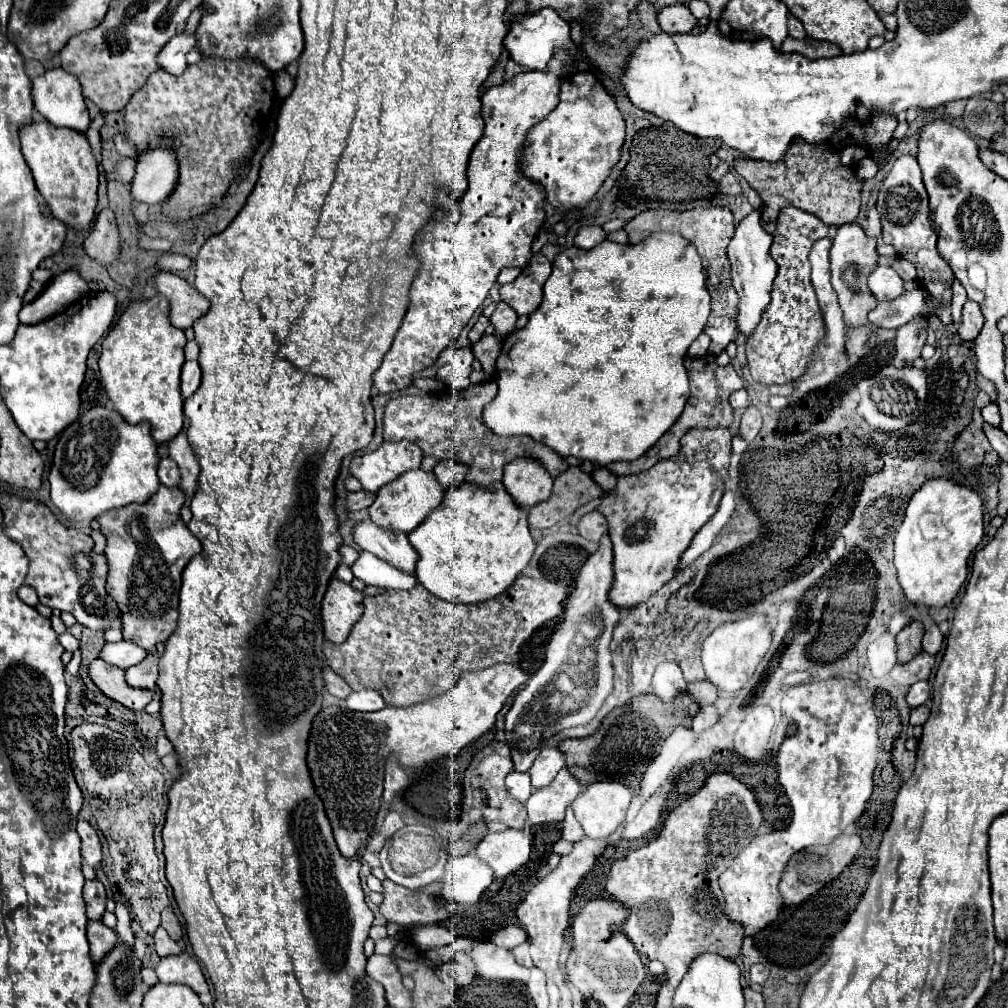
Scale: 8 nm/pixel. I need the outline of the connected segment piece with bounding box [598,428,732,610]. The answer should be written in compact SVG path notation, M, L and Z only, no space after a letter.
M692 428L680 440L680 452L670 458L654 464L646 472L636 476L620 476L616 488L602 500L598 512L602 512L608 520L608 532L614 544L614 582L608 592L610 604L620 610L636 608L646 602L656 590L660 590L668 580L676 574L676 564L694 534L714 516L718 510L718 502L722 498L722 486L728 478L728 462L730 462L730 440L732 434L728 428Z

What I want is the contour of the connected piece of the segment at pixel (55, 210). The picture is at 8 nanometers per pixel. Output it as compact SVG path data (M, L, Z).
M48 120L36 122L20 128L22 154L34 174L36 186L48 202L52 214L62 218L74 230L86 232L94 218L96 208L96 188L98 188L98 164L92 154L92 146L82 132L54 126Z

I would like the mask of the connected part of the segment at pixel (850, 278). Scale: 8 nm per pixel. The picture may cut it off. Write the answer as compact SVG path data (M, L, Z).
M842 224L838 228L838 234L834 236L832 240L832 248L830 248L830 270L832 270L832 286L840 298L840 308L844 312L844 322L846 326L870 326L872 330L878 330L874 328L874 324L870 324L866 320L866 312L870 312L870 308L874 308L874 298L870 296L870 290L866 286L866 280L870 276L870 272L876 268L876 260L878 260L878 252L876 252L876 238L870 238L866 236L866 232L858 226L858 224Z

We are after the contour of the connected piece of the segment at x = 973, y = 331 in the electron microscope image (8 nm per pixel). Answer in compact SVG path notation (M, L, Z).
M966 300L964 308L962 308L962 322L958 326L958 334L962 340L974 340L980 330L984 326L984 316L978 308L978 304L974 304L972 300Z

